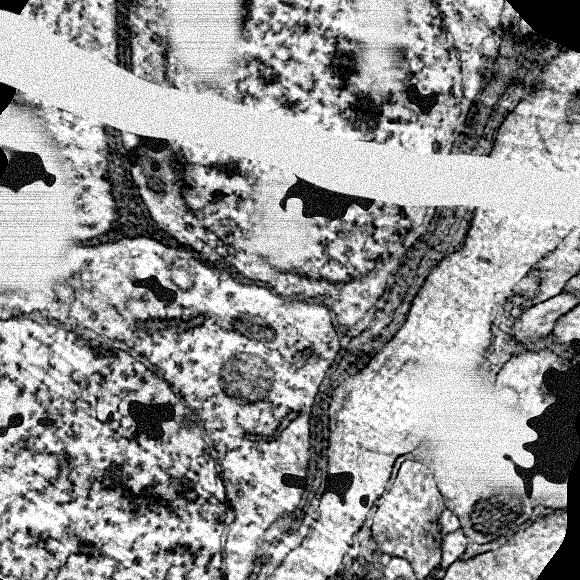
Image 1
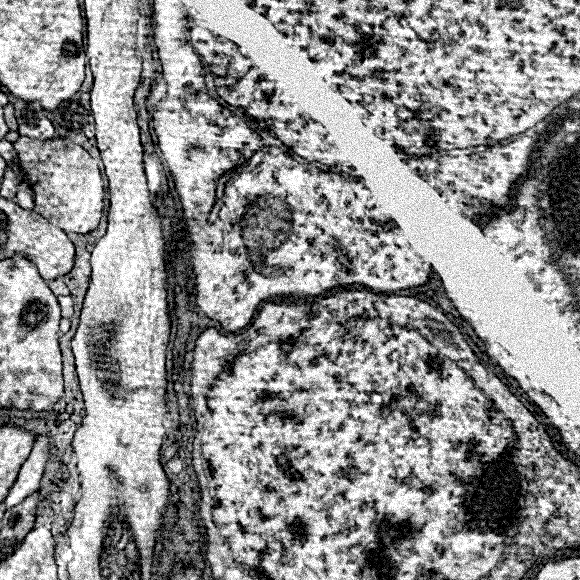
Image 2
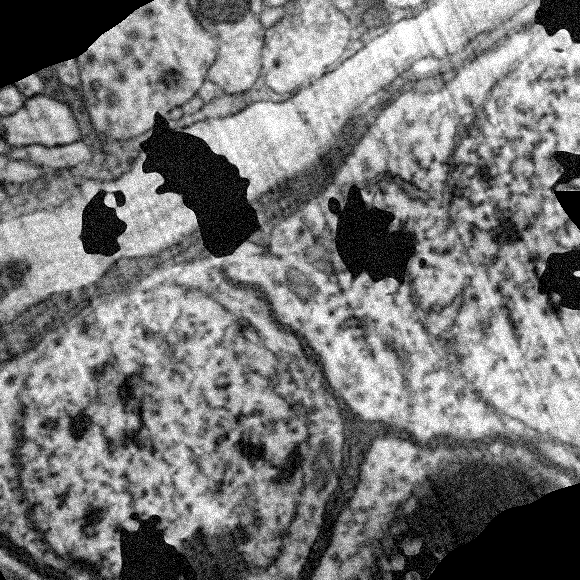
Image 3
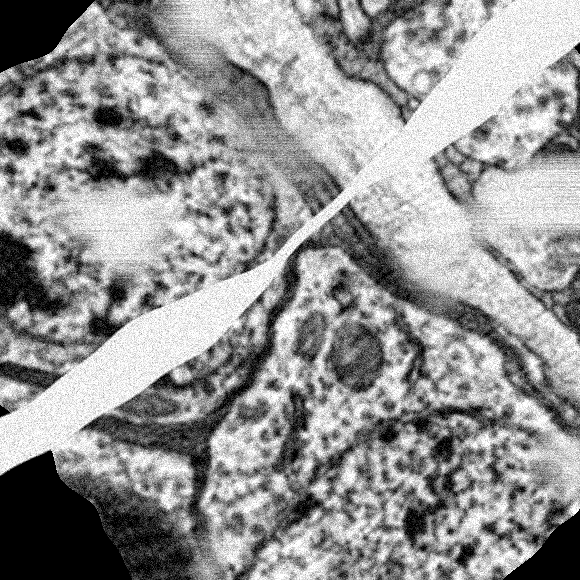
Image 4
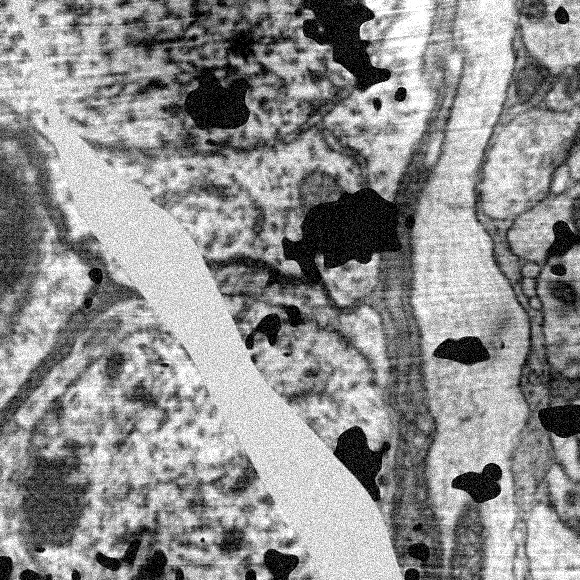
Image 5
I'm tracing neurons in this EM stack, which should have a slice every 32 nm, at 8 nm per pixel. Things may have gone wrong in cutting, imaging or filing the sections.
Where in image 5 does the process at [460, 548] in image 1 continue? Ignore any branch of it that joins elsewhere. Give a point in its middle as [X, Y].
[578, 161]

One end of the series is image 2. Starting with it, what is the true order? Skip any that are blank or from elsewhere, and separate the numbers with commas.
2, 5, 3, 4, 1

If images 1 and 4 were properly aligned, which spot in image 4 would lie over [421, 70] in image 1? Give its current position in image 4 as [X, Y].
[127, 98]

